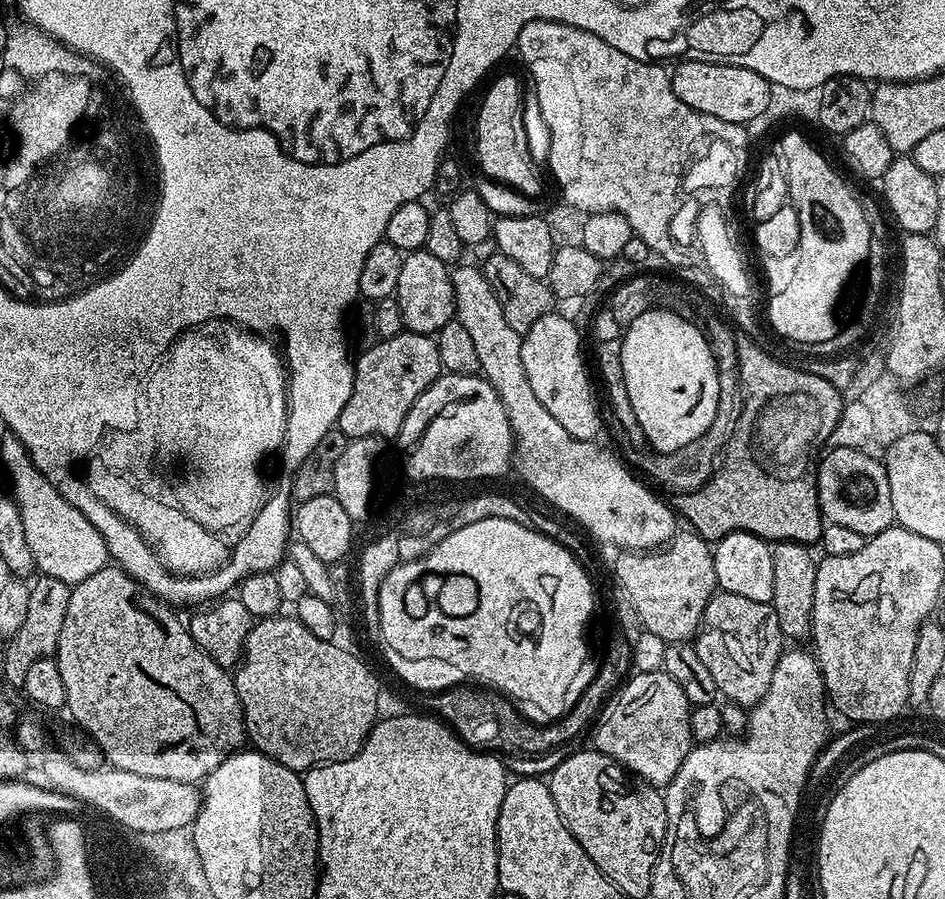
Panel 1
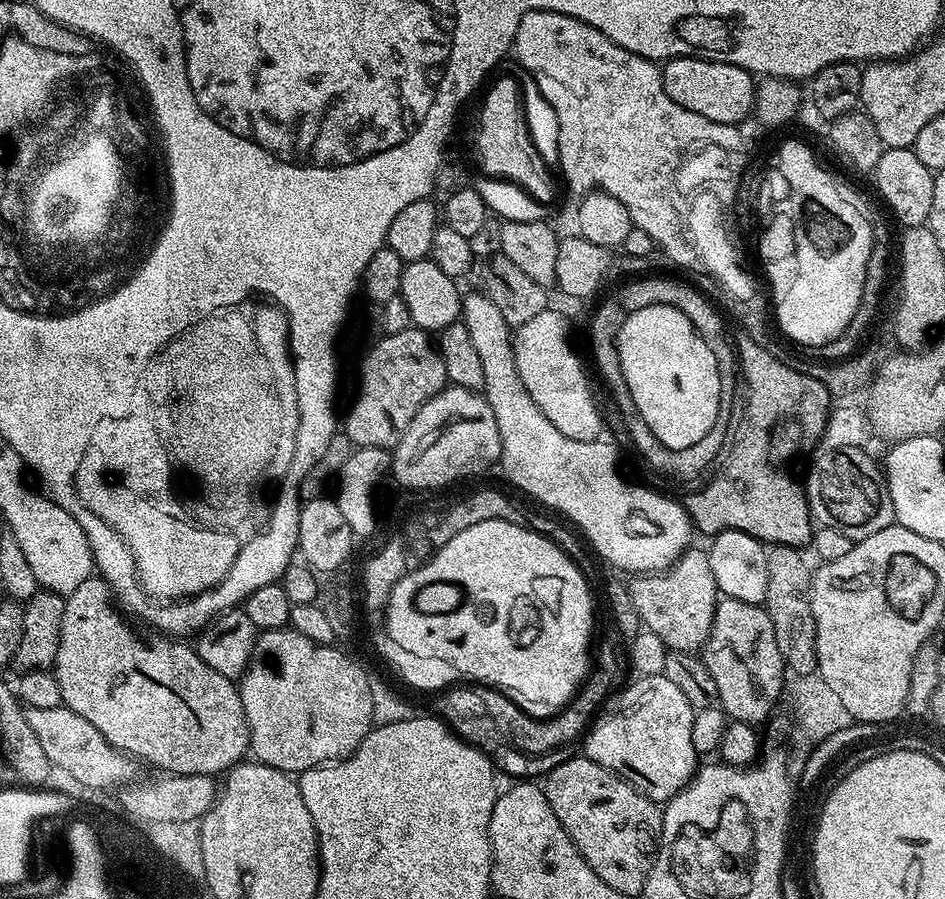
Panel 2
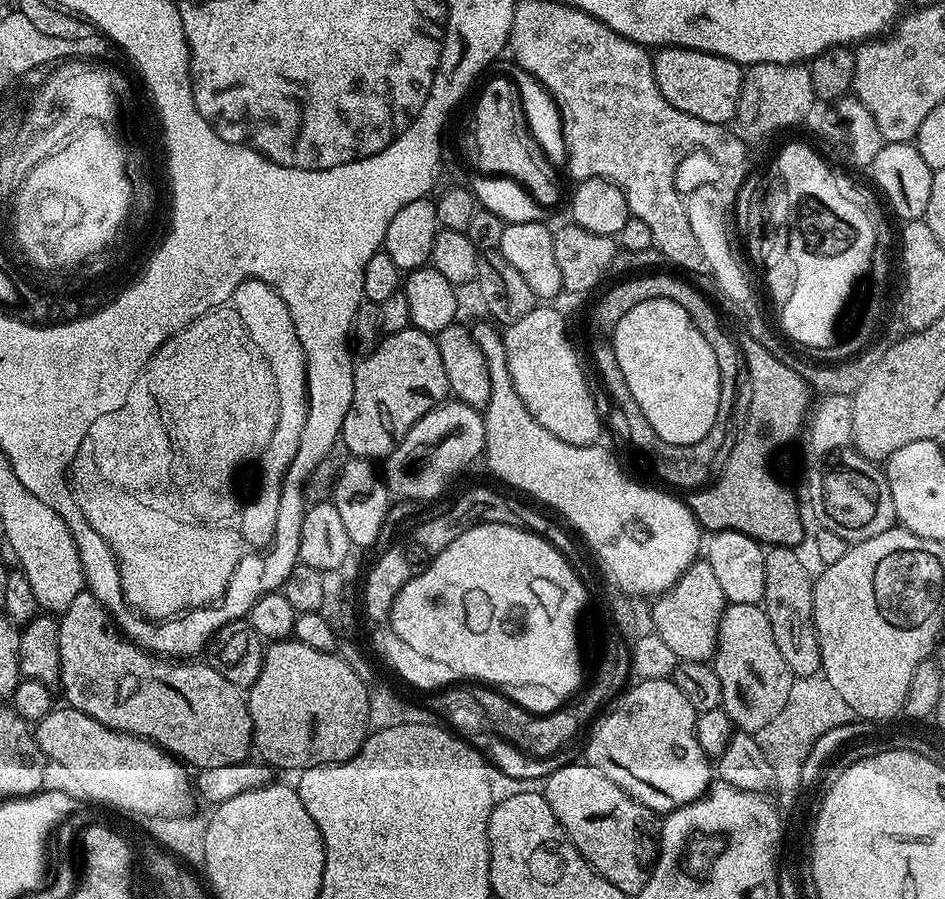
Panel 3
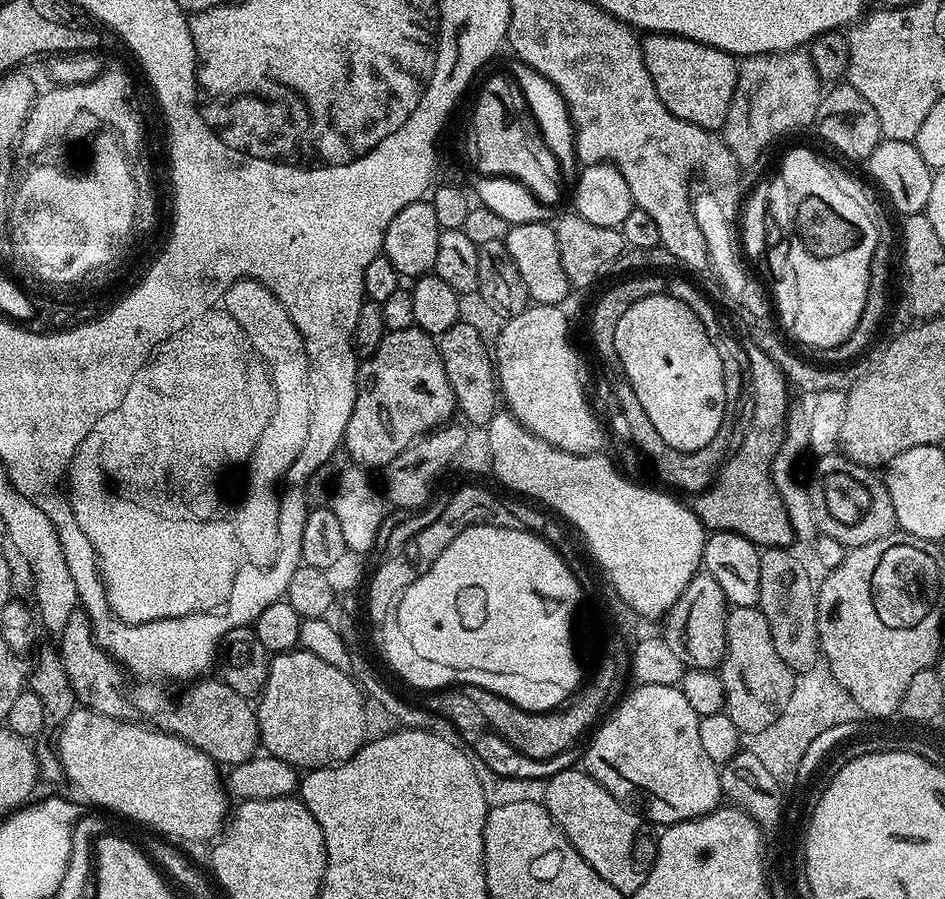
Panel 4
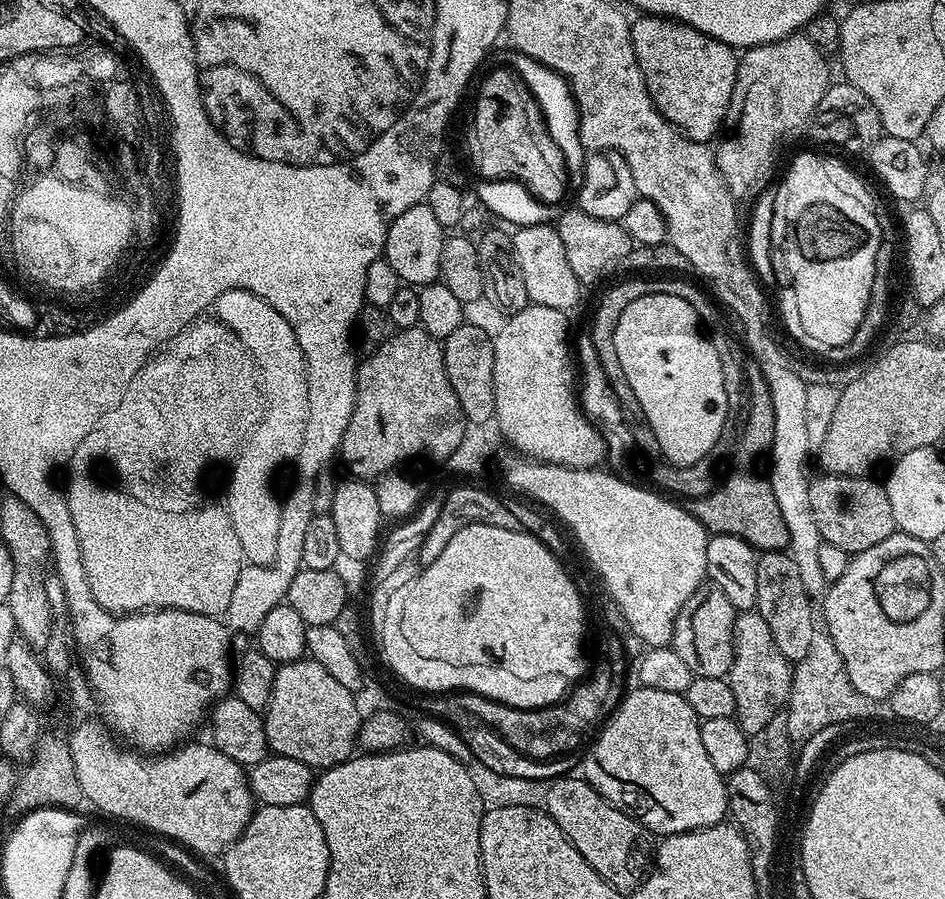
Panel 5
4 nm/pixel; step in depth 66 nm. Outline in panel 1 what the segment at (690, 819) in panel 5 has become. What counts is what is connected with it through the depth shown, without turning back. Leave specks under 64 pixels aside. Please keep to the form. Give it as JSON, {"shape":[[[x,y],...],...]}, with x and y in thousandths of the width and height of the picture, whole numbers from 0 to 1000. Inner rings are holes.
{"shape":[[[701,745],[673,747],[644,774],[630,802],[630,835],[641,839],[670,863],[695,874],[707,873],[734,831],[730,816],[732,788],[722,763]]]}

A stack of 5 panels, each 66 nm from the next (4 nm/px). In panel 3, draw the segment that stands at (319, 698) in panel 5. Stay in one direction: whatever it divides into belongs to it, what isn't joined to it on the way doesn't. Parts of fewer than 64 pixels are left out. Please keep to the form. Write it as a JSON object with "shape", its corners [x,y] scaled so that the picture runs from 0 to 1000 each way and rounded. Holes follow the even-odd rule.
{"shape":[[[312,710],[280,720],[277,747],[260,773],[270,840],[292,857],[360,850],[392,818],[388,768],[376,745],[356,725],[332,723]]]}

